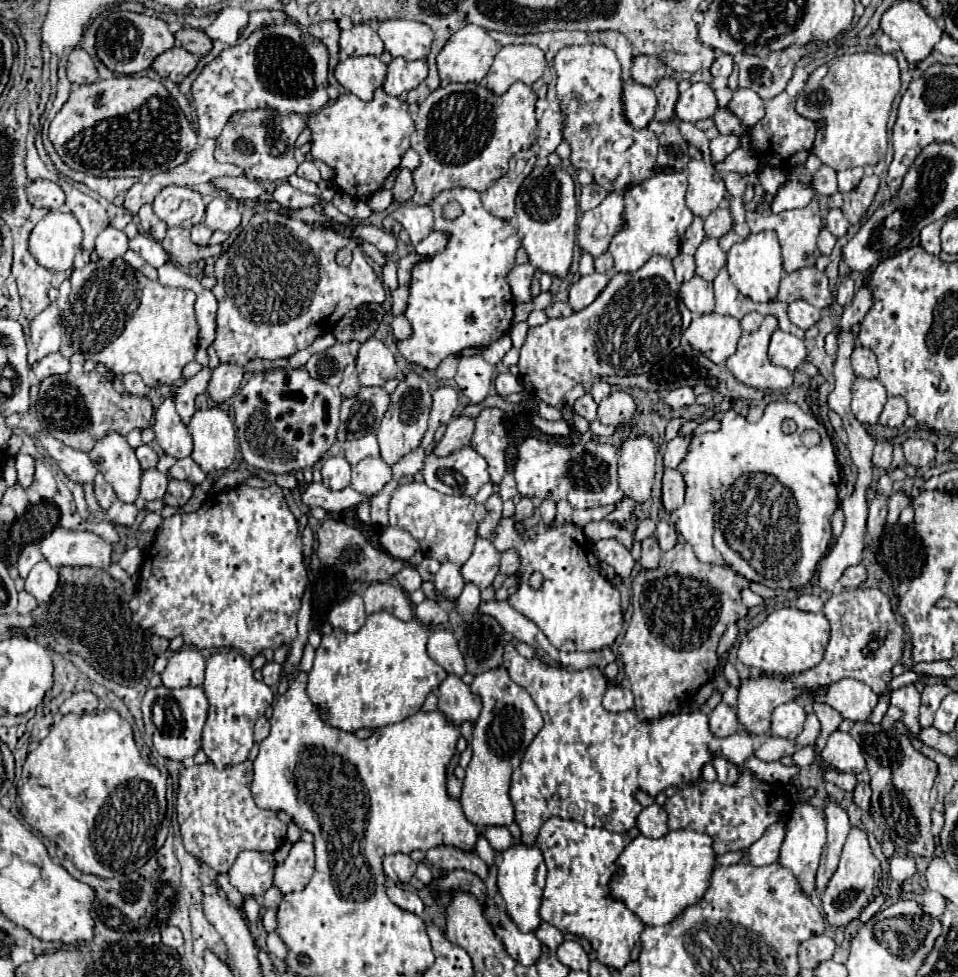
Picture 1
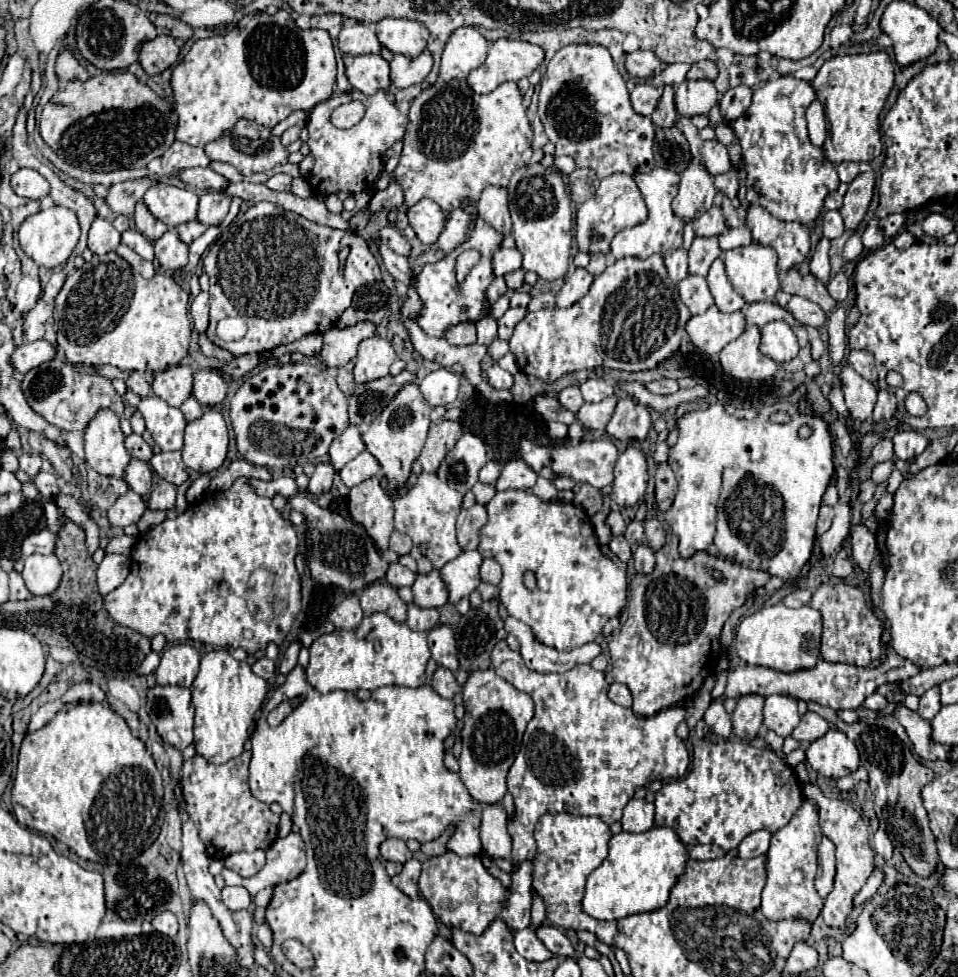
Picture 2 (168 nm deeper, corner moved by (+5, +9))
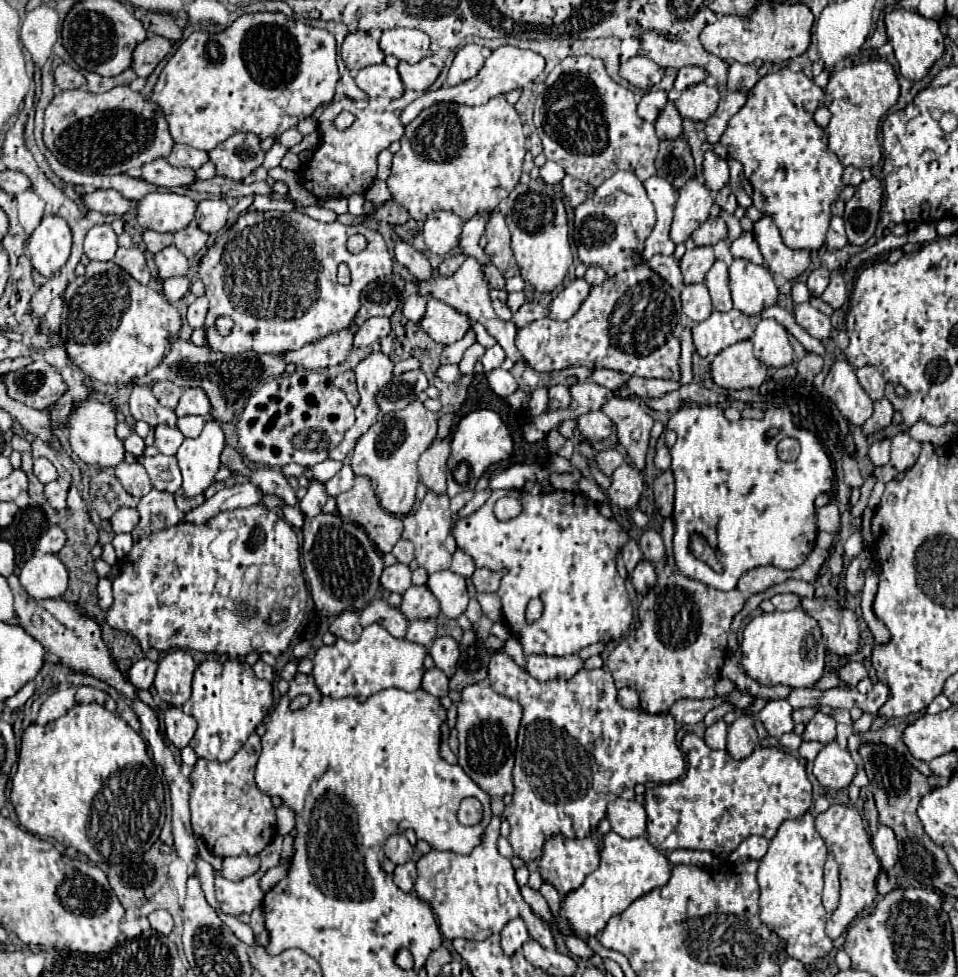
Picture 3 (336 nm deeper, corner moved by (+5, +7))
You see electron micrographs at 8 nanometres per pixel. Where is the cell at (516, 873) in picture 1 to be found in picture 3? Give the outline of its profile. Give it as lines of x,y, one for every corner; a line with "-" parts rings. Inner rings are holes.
521,919
509,921
505,925
505,929
501,931
501,949
505,955
517,953
525,941
529,941
529,933
527,933
527,927

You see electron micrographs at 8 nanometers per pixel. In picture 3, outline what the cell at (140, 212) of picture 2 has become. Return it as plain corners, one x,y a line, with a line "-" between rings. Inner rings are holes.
145,231
143,233
143,243
147,247
149,253
157,253
161,249
165,249
167,245
173,243
173,233
157,233
157,231

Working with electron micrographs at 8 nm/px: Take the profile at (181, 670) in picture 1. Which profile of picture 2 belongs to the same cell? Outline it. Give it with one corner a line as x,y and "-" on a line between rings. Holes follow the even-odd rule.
171,645
161,653
161,665
157,667
157,683
159,685
183,685
191,687
195,675
199,671
199,653
187,645

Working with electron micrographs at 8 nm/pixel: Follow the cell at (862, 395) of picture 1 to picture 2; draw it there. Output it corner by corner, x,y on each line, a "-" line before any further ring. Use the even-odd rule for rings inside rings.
845,365
841,371
841,389
845,393
845,403
849,407
851,417
859,421
869,419
877,401
877,387
865,381
849,365

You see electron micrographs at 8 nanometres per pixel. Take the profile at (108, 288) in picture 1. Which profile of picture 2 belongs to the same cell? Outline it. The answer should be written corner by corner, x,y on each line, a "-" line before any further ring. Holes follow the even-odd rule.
115,251
105,257
95,257
83,267
67,275
57,299
55,299
55,321
57,321
57,345
65,351
69,363
77,365
115,365
121,371
163,371
171,365
179,365
189,351
191,321
187,313
189,293
169,273
155,273
151,279
135,277
125,259

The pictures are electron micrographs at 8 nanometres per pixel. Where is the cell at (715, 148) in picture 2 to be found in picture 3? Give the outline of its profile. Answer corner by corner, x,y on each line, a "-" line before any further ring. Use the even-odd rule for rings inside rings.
707,151
705,153
705,161
703,161
703,177
705,177
707,189
717,193
719,189
723,189
723,185
729,183
727,161
717,157
713,151

